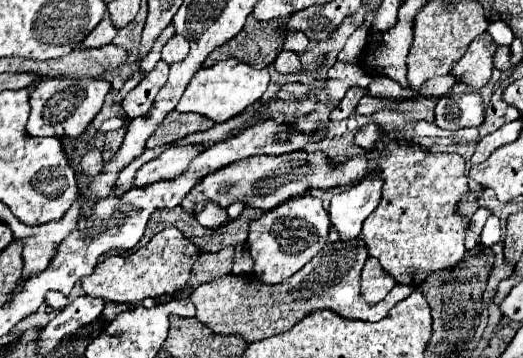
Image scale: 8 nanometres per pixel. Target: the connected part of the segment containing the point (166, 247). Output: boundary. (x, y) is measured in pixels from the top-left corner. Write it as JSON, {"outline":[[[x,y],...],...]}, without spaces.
{"outline":[[[171,227],[159,231],[145,247],[137,249],[135,253],[121,257],[113,255],[101,261],[93,275],[81,279],[83,291],[91,297],[103,297],[105,301],[117,301],[117,303],[133,303],[141,305],[145,297],[163,297],[163,295],[177,295],[181,289],[185,289],[191,267],[199,257],[199,247],[195,243],[187,241],[187,237]]]}

